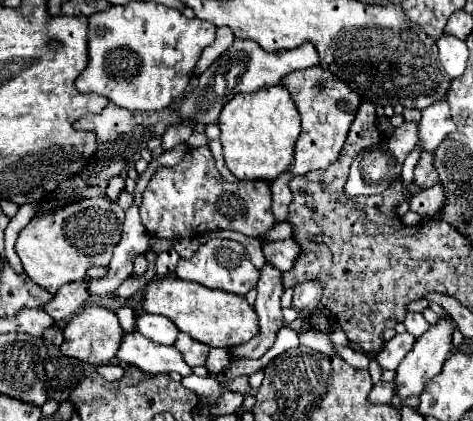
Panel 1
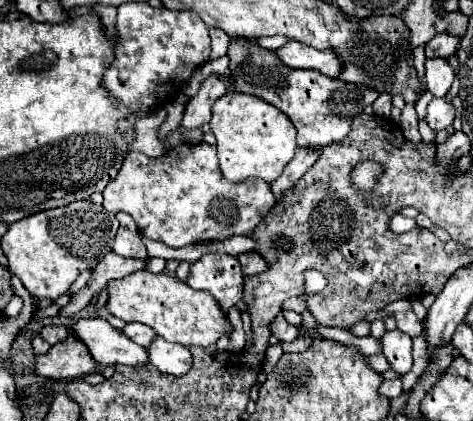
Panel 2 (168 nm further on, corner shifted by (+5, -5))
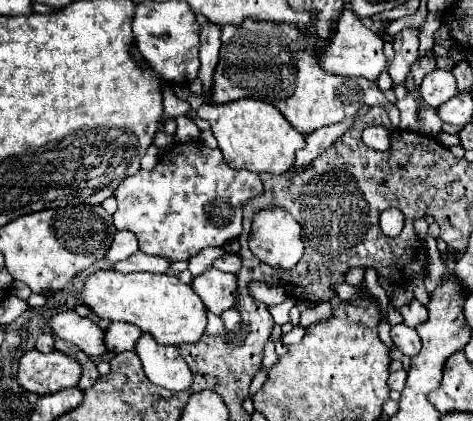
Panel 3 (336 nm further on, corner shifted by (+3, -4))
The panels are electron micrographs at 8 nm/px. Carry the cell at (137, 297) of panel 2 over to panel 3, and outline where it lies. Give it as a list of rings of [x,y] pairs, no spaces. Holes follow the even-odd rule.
[[[102,269],[90,275],[80,291],[80,301],[88,305],[100,319],[126,321],[154,335],[162,345],[196,343],[206,331],[206,307],[190,285],[184,285],[170,273],[116,273]]]

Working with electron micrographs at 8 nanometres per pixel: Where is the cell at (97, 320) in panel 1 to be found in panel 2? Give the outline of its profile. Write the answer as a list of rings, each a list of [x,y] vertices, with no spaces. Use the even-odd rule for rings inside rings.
[[[74,336],[52,346],[46,356],[36,356],[34,374],[52,380],[72,380],[96,370],[88,348]]]

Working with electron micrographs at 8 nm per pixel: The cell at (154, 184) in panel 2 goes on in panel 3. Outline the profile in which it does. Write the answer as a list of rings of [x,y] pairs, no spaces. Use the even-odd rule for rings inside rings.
[[[174,143],[166,149],[152,171],[140,169],[136,175],[126,177],[124,183],[116,189],[114,197],[118,201],[118,211],[114,213],[116,229],[128,229],[136,233],[140,251],[146,255],[158,255],[168,261],[186,261],[200,253],[204,247],[222,247],[230,239],[236,239],[242,233],[242,209],[248,199],[264,193],[264,185],[258,173],[246,169],[232,169],[224,161],[218,149],[204,147],[202,143]]]

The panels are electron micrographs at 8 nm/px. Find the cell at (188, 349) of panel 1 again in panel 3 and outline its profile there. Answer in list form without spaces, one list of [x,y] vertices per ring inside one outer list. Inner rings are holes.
[[[142,335],[136,343],[136,353],[142,359],[146,377],[170,391],[188,391],[192,387],[192,373],[182,359],[178,347],[158,345],[152,335]]]

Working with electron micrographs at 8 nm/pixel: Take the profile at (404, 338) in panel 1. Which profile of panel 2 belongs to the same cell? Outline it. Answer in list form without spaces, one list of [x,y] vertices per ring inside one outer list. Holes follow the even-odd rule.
[[[392,330],[382,336],[382,344],[384,344],[384,356],[388,358],[392,370],[396,370],[400,376],[410,372],[410,368],[412,368],[412,338],[400,330]]]

